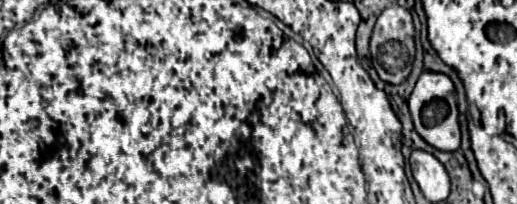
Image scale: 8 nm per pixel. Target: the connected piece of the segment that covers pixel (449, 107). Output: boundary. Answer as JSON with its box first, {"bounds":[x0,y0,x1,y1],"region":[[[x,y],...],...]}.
{"bounds":[410,71,460,151],"region":[[[424,71],[410,95],[410,113],[416,133],[432,147],[440,151],[456,151],[460,147],[460,125],[458,125],[458,107],[454,99],[454,85],[448,75]]]}

